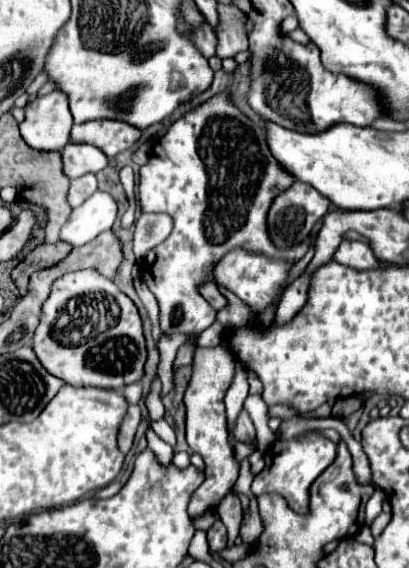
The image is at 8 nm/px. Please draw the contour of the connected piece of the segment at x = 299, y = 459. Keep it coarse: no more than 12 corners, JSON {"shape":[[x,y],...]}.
{"shape":[[318,434],[278,440],[254,478],[256,496],[278,492],[306,514],[310,486],[334,462]]}

